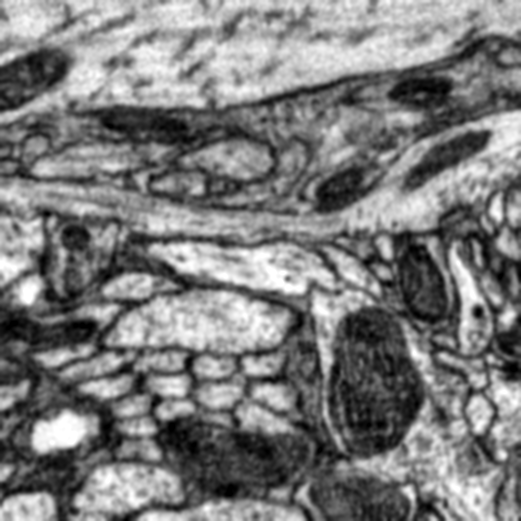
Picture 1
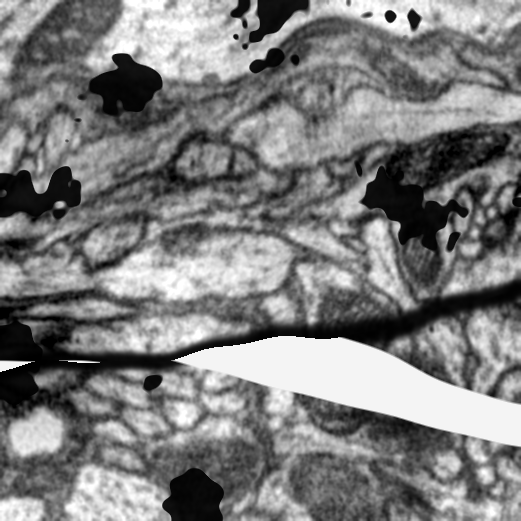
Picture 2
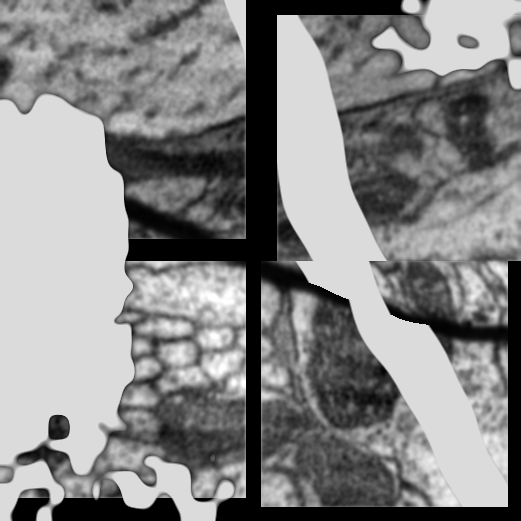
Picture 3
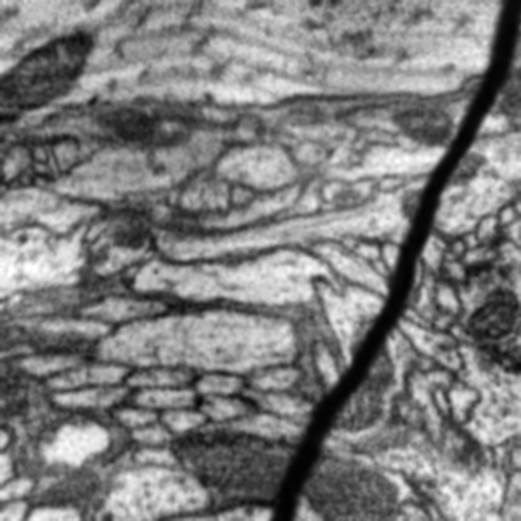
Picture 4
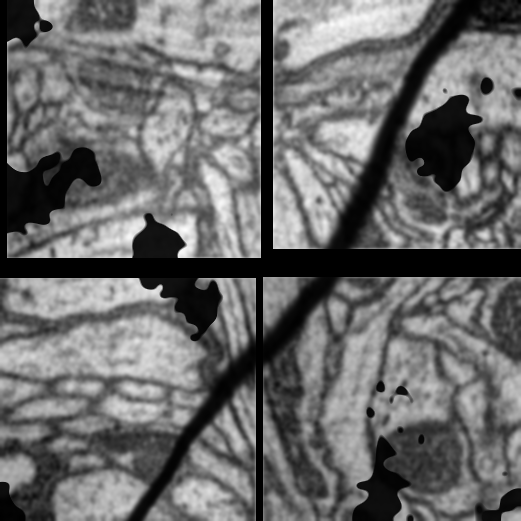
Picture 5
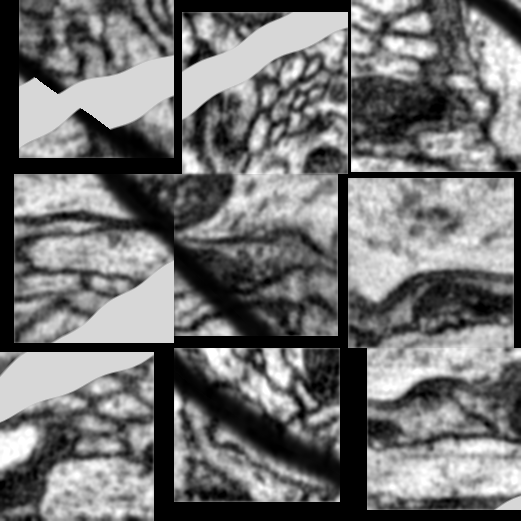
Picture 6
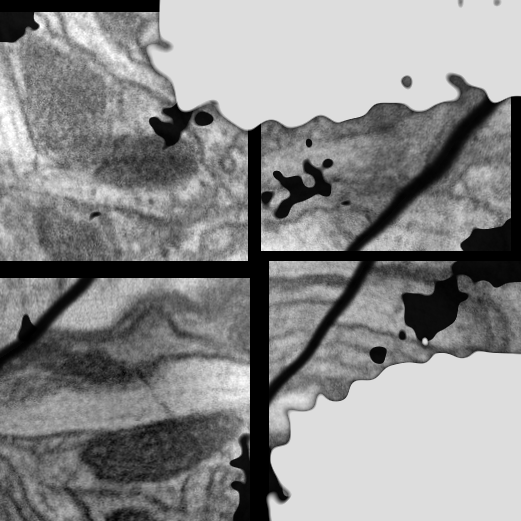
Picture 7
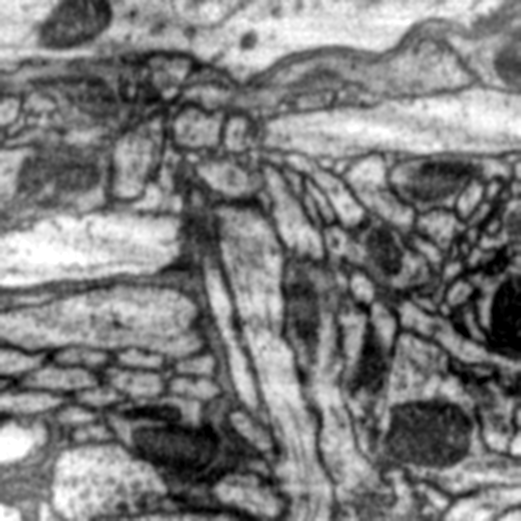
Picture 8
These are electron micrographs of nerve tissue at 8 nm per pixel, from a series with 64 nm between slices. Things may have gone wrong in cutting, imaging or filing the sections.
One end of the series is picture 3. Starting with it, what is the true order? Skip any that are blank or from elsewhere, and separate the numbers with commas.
3, 1, 4, 2, 7, 6, 8, 5

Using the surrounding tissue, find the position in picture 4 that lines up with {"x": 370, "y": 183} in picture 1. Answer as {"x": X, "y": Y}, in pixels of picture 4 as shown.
{"x": 382, "y": 199}

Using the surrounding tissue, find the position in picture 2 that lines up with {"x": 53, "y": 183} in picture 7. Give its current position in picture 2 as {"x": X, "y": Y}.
{"x": 314, "y": 441}

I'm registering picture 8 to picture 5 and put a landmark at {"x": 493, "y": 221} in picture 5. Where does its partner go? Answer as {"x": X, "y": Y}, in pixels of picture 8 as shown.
{"x": 491, "y": 221}

